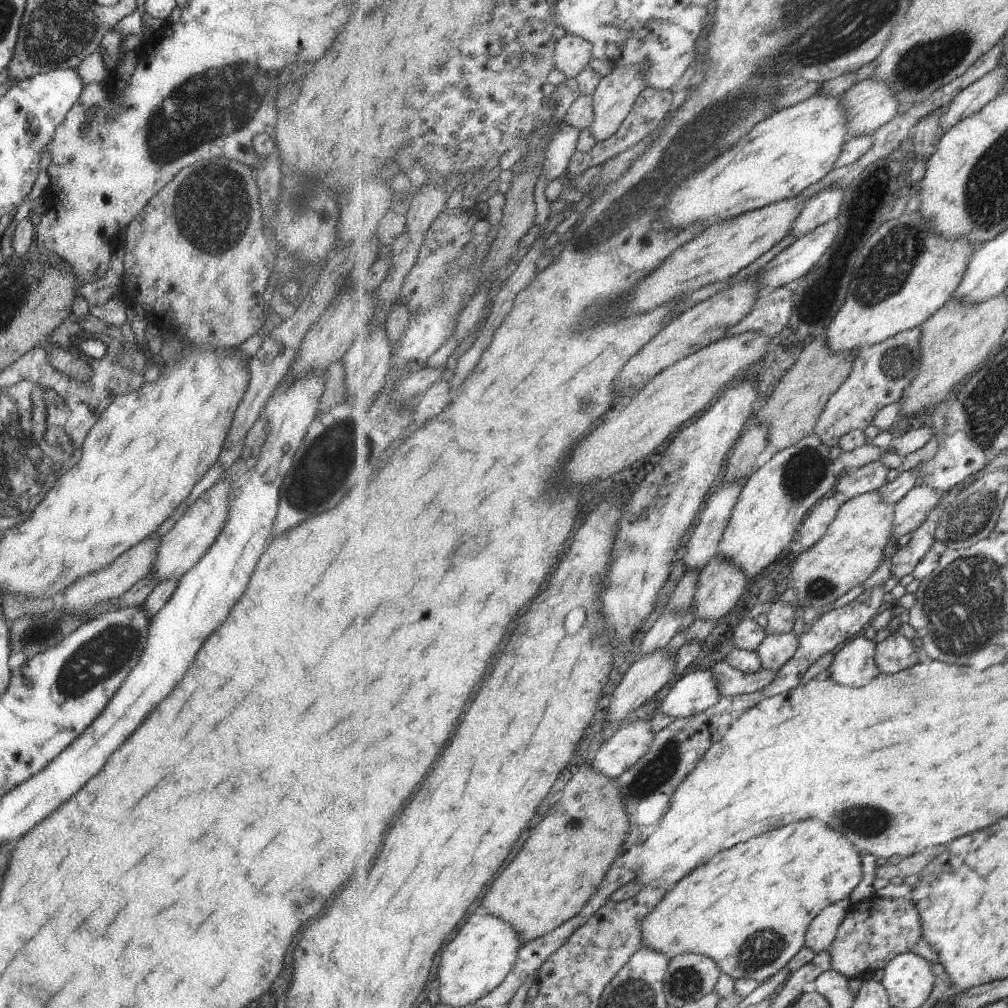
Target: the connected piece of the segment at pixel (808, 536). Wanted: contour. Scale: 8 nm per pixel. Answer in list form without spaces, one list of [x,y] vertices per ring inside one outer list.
[[[830,494],[814,506],[798,532],[799,546],[803,551],[809,550],[822,540],[843,503],[841,497]]]

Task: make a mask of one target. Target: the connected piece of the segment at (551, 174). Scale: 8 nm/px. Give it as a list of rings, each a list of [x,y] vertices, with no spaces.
[[[559,123],[558,131],[552,136],[552,143],[544,154],[543,175],[548,180],[563,179],[567,167],[570,166],[571,157],[576,153],[580,130],[572,124]]]

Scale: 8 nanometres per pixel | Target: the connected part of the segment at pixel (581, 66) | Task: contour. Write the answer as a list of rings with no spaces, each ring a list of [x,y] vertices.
[[[566,34],[556,44],[556,68],[567,78],[577,78],[594,58],[594,46],[577,35]]]

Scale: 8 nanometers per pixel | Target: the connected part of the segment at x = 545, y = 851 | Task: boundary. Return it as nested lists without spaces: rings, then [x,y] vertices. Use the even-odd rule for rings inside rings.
[[[592,765],[581,770],[563,786],[541,822],[531,830],[529,838],[485,896],[480,910],[510,922],[525,945],[545,936],[583,910],[589,899],[602,886],[612,864],[623,850],[631,830],[630,812],[618,778],[595,771]]]

